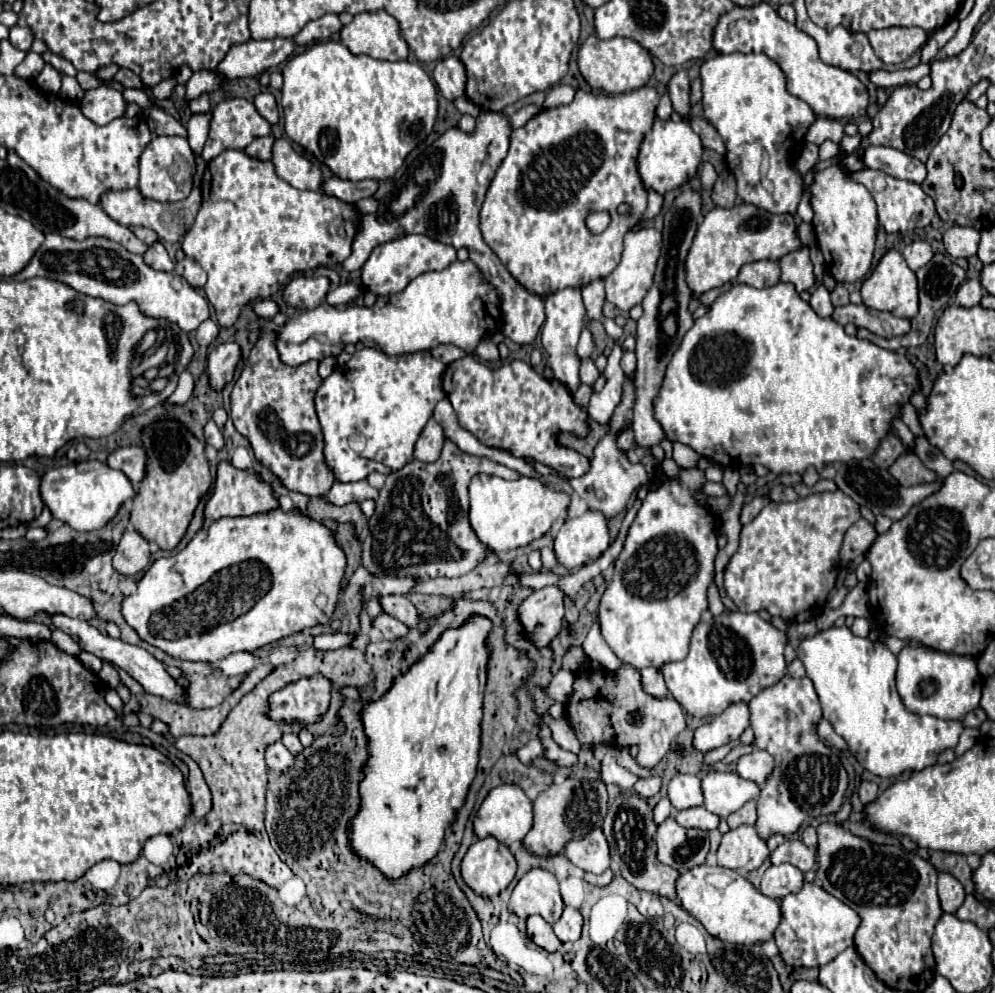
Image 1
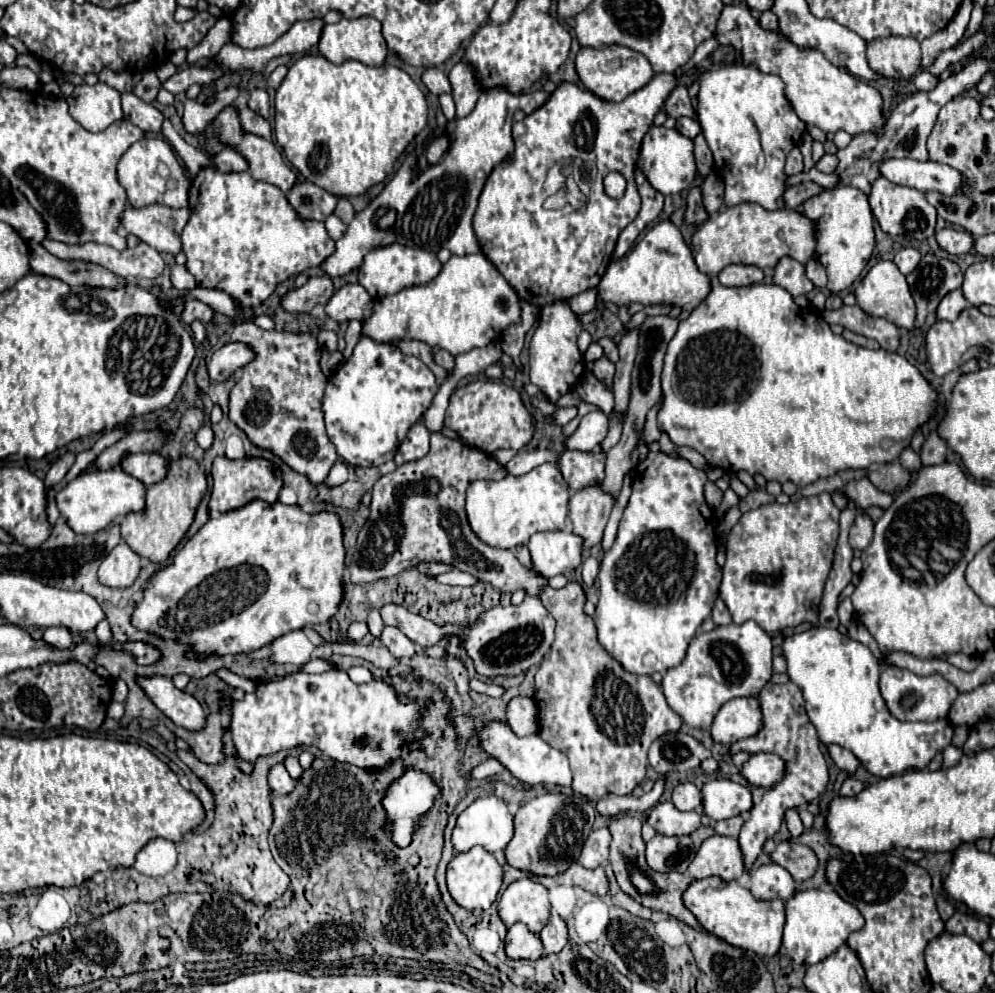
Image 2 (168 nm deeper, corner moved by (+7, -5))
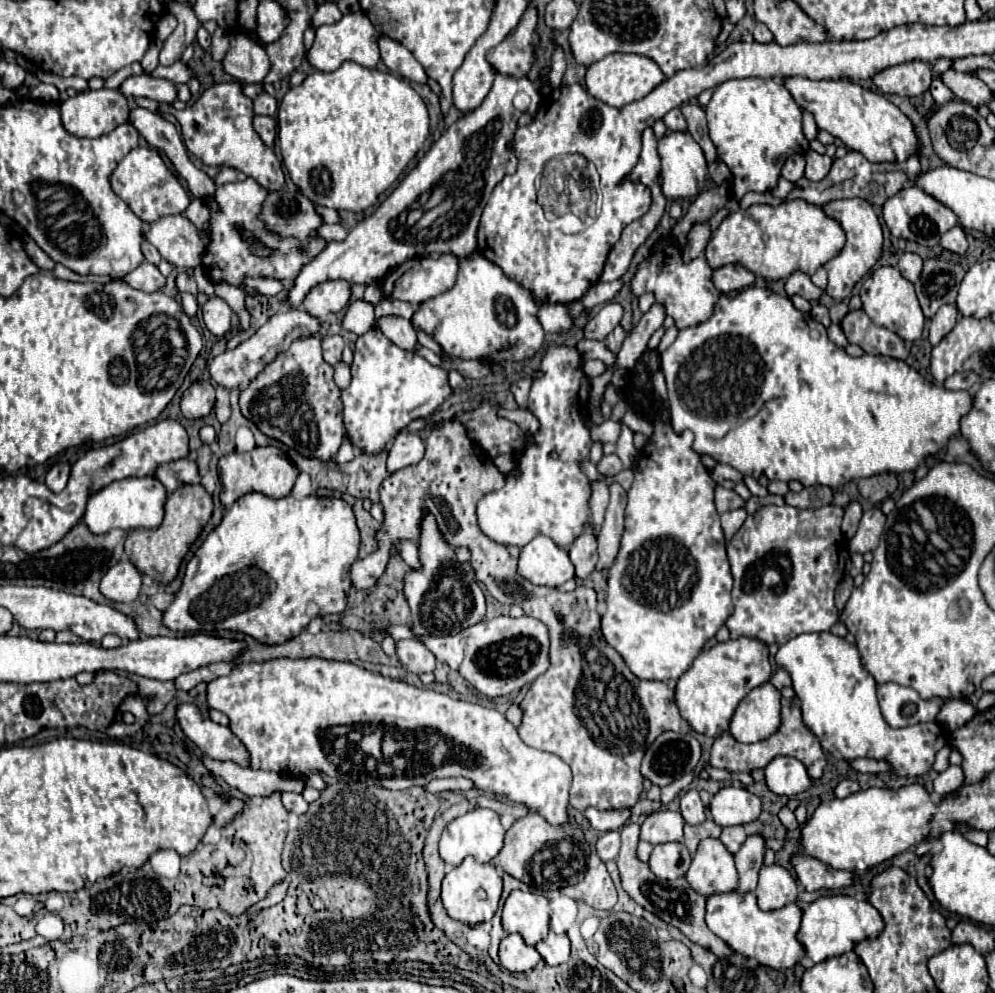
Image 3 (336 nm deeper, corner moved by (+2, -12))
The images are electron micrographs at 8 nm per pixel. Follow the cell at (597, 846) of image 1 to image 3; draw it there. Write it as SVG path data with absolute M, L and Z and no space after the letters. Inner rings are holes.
M606 831L596 843L596 851L602 861L614 859L620 851L620 831Z

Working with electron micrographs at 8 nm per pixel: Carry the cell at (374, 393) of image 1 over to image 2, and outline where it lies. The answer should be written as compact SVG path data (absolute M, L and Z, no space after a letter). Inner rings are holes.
M361 336L351 358L345 360L333 376L329 376L327 390L321 398L327 436L335 444L339 458L349 466L381 466L393 460L397 446L405 440L409 428L421 420L437 390L439 384L433 372L419 358L401 354L395 344L377 344L371 338Z

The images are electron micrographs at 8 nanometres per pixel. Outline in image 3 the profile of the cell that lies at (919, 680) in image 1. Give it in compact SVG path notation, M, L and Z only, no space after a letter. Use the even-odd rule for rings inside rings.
M898 683L878 685L878 701L890 727L908 727L922 721L934 721L942 707L940 699L924 701L914 689Z

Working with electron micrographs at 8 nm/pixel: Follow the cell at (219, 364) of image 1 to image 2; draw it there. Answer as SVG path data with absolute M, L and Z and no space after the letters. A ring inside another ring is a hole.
M239 342L225 344L211 356L207 364L209 378L213 382L225 382L237 368L245 366L251 360L253 360L253 352L245 344L239 344Z

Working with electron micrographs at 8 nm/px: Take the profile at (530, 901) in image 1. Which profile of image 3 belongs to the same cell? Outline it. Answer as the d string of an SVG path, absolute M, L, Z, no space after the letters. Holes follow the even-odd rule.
M512 891L502 909L502 927L508 933L518 933L526 945L536 945L548 935L550 919L548 899L528 891Z

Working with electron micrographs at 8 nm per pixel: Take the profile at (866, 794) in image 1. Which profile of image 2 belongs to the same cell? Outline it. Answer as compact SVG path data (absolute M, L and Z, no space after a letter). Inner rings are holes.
M847 778L847 780L843 782L843 786L841 786L841 796L853 798L853 794L859 794L861 790L865 790L865 784L863 784L863 782L859 782L859 780L855 780L855 778Z

